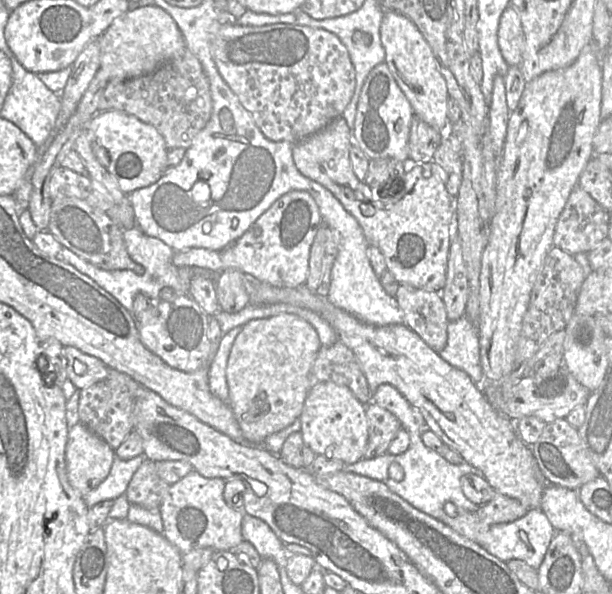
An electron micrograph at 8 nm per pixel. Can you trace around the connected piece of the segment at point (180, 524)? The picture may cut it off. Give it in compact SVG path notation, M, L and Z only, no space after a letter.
M192 470L169 486L160 506L163 535L181 554L207 547L228 551L242 542L243 513L226 504L223 497L225 483L222 478L206 478Z

